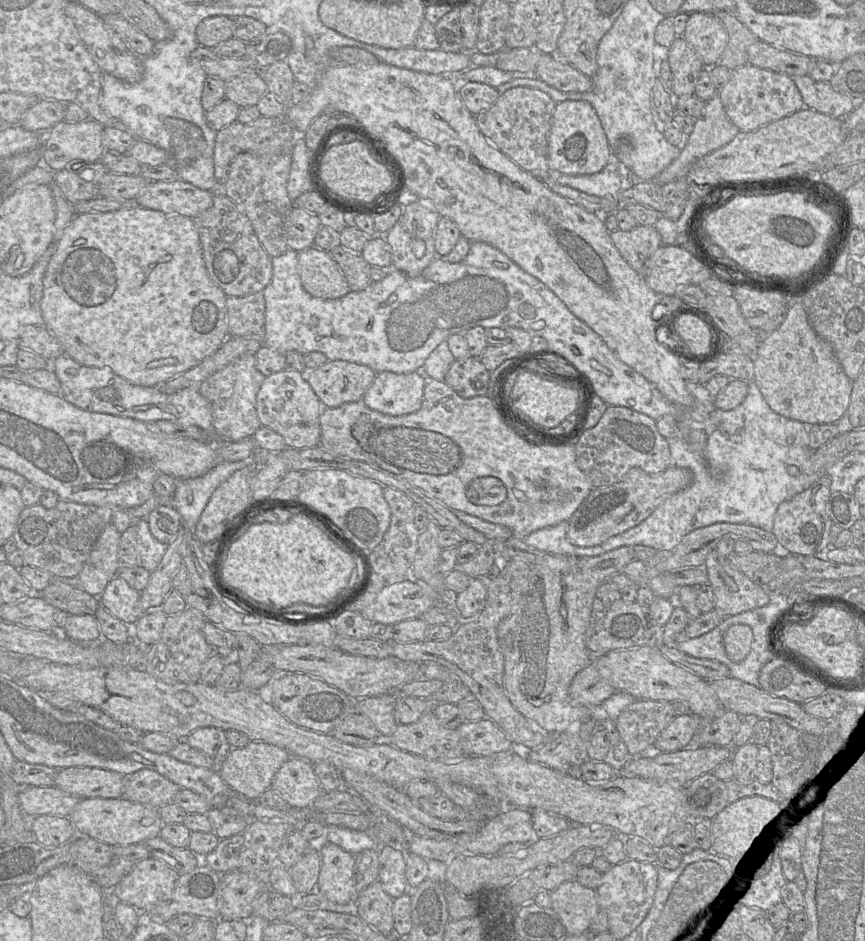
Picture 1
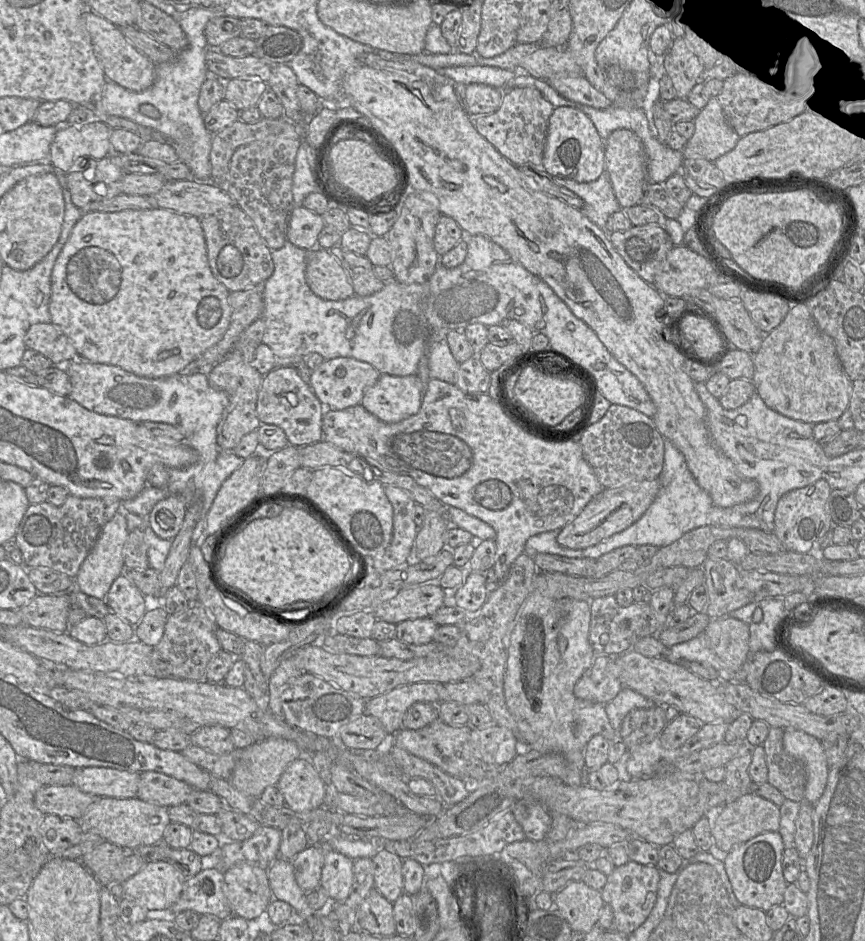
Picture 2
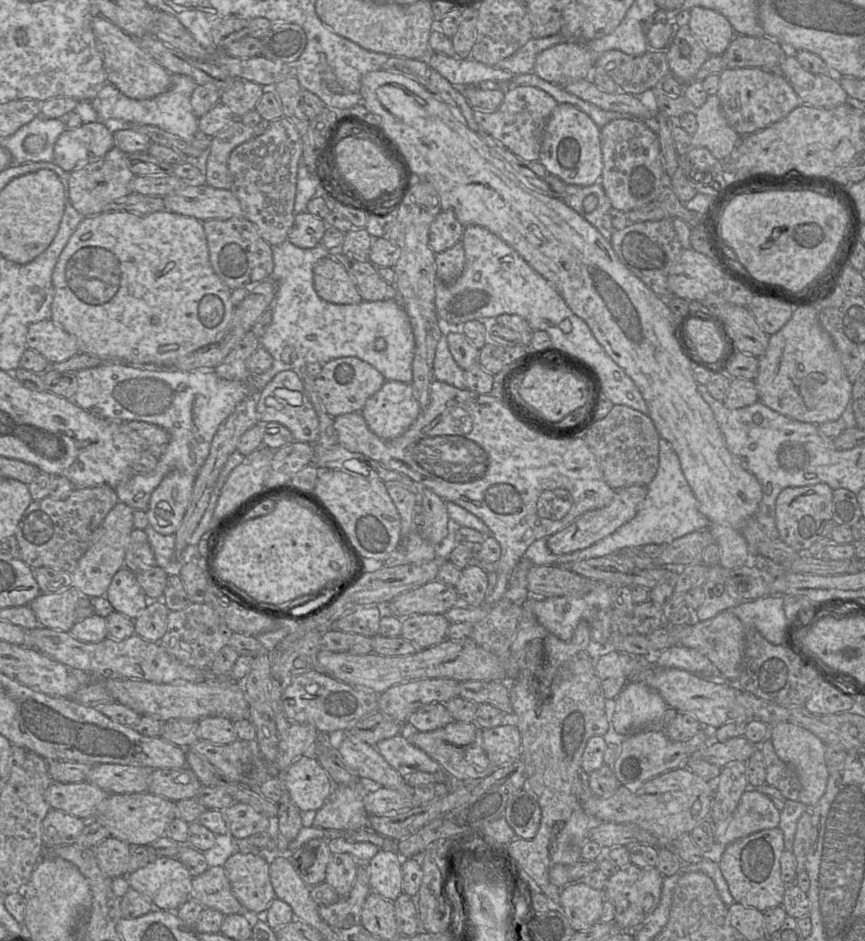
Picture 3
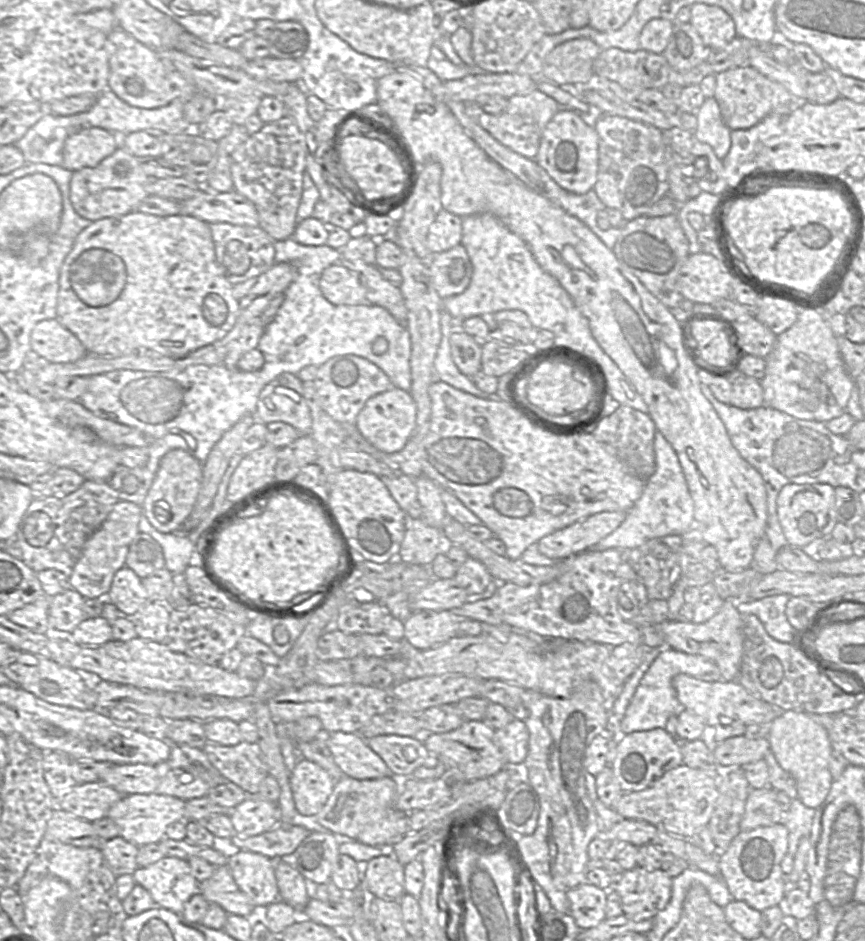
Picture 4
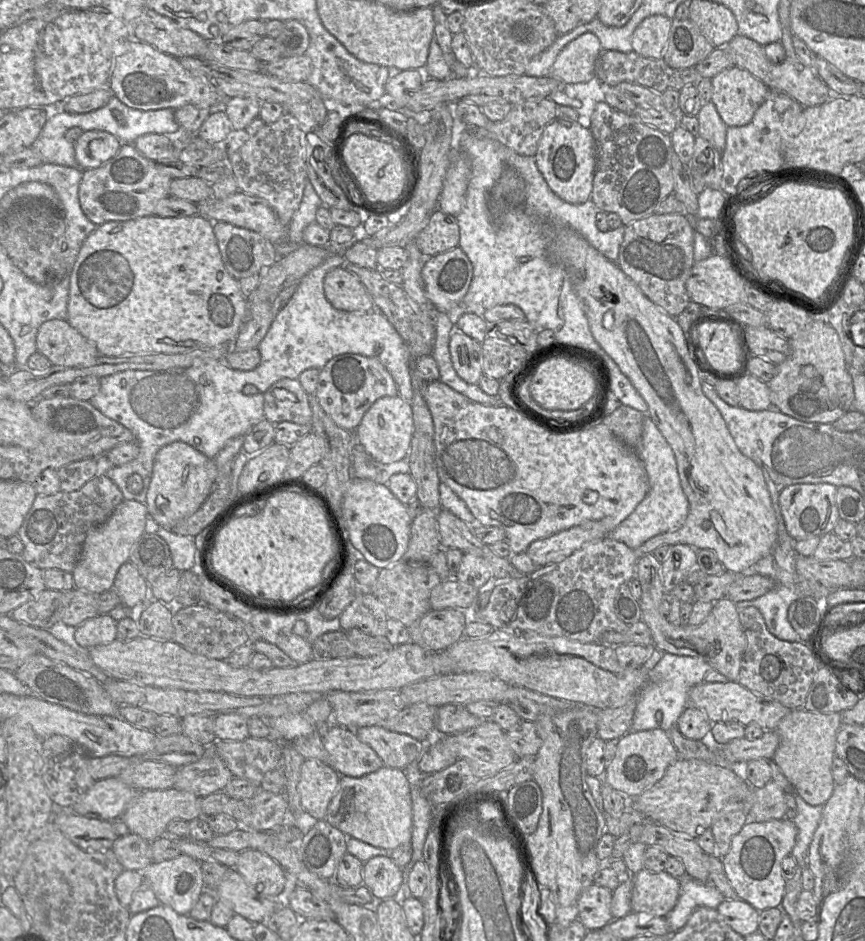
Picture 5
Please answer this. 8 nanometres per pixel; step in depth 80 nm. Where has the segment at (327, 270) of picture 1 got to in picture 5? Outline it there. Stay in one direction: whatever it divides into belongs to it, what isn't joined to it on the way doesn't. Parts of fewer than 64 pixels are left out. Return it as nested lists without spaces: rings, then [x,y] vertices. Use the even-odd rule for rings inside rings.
[[[340,266],[330,270],[323,282],[324,294],[331,305],[346,312],[367,312],[374,304],[359,278]]]

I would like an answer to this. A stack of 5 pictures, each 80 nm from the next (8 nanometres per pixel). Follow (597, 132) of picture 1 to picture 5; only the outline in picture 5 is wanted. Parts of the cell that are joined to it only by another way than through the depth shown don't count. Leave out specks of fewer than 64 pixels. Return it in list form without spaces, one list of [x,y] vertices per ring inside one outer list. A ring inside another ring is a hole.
[[[555,117],[544,128],[534,155],[549,188],[562,200],[582,204],[590,199],[595,172],[595,143],[589,128],[570,118]]]

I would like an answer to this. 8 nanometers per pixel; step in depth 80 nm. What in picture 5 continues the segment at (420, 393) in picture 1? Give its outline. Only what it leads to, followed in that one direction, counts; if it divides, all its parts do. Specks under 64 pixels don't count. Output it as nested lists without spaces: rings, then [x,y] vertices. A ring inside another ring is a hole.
[[[400,395],[384,396],[377,399],[363,415],[354,431],[355,441],[379,466],[384,466],[407,457],[414,432],[411,402]]]

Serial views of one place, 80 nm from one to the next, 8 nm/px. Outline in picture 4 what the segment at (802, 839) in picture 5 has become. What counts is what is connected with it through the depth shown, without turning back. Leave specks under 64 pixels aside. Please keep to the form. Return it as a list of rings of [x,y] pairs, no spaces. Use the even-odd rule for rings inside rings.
[[[799,798],[791,800],[787,812],[782,811],[781,822],[788,829],[788,852],[794,857],[799,841],[803,836],[810,835],[816,809],[806,807]]]

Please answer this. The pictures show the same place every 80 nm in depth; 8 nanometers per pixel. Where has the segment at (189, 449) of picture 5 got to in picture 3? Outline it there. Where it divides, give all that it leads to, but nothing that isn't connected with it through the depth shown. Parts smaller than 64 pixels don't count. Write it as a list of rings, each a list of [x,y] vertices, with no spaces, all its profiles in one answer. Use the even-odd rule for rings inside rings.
[[[173,470],[155,488],[146,510],[149,524],[155,531],[162,535],[176,533],[188,508],[195,478]]]

